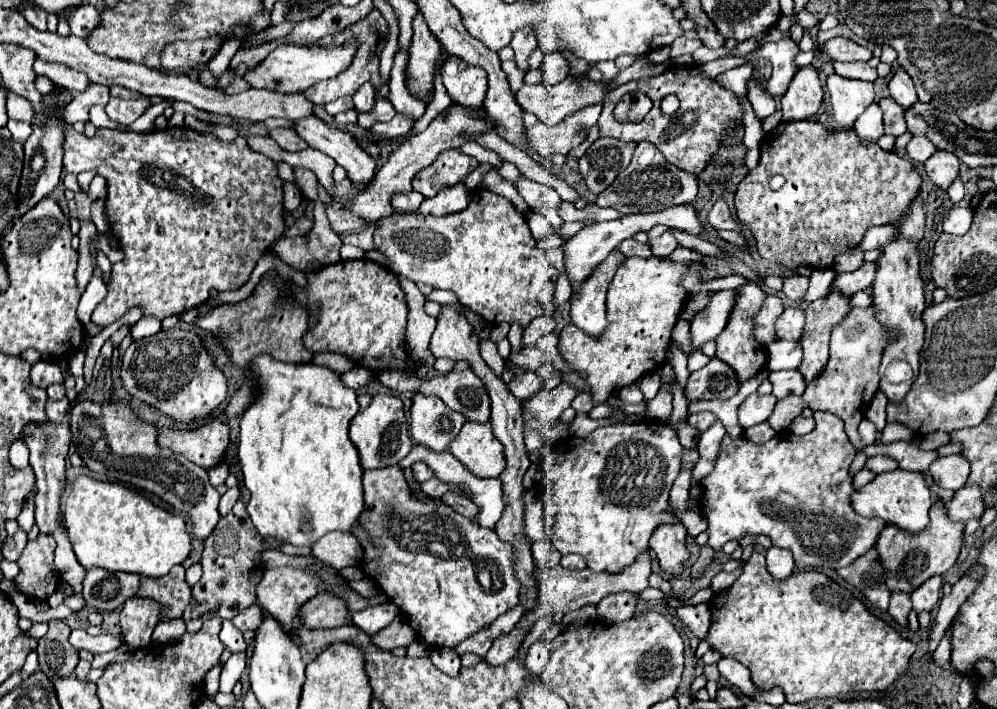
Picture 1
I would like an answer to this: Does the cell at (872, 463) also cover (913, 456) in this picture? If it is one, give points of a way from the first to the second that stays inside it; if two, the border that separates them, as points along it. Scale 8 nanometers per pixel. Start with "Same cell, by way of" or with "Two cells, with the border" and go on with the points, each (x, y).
Two cells, with the border (867, 457), (872, 457), (875, 455), (886, 455), (892, 457), (893, 459), (895, 459), (895, 461), (897, 461), (898, 468)

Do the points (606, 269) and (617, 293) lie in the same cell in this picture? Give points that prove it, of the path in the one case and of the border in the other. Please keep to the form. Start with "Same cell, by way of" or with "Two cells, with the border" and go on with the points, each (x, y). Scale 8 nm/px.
Two cells, with the border (604, 331), (607, 326), (606, 296), (609, 283), (617, 274), (617, 269), (625, 262), (626, 257)

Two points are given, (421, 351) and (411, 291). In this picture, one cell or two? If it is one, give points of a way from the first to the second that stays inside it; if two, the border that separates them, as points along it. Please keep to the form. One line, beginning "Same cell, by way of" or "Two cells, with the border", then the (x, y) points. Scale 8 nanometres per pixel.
Same cell, by way of (420, 321)

